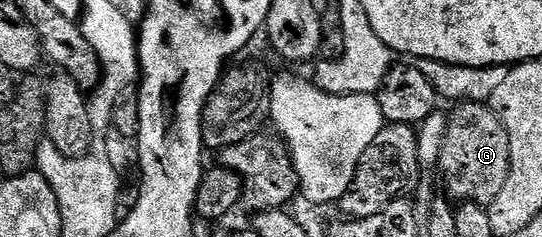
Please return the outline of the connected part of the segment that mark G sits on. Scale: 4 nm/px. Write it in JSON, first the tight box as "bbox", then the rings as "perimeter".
{"bbox":[437,101,509,207],"perimeter":[[[465,101],[452,109],[455,110],[450,110],[447,118],[447,130],[437,166],[438,172],[443,172],[446,196],[455,203],[490,207],[505,188],[505,179],[509,179],[509,135],[490,104]]]}

